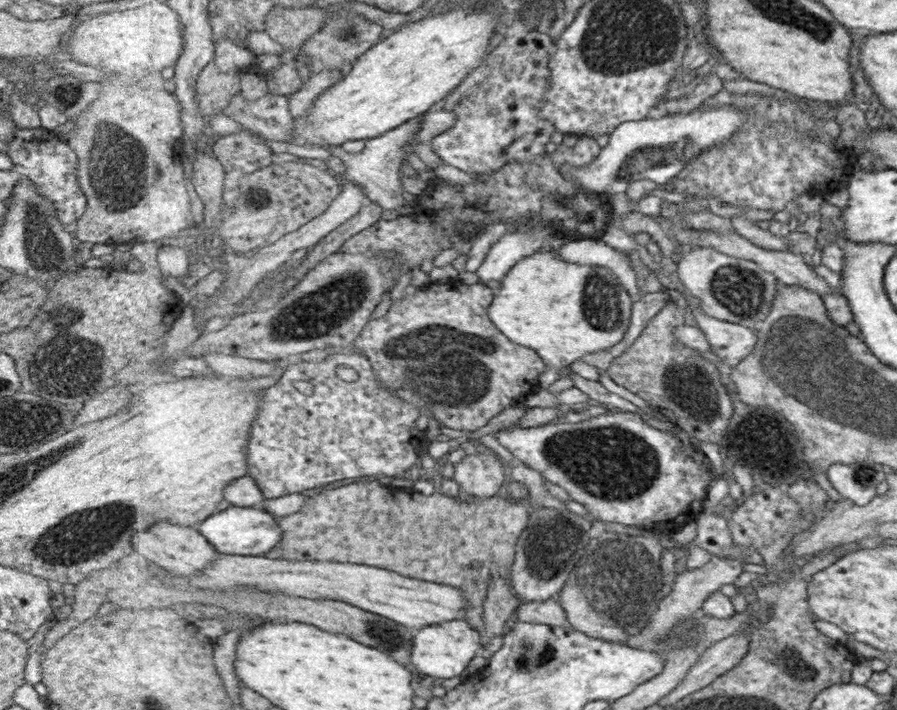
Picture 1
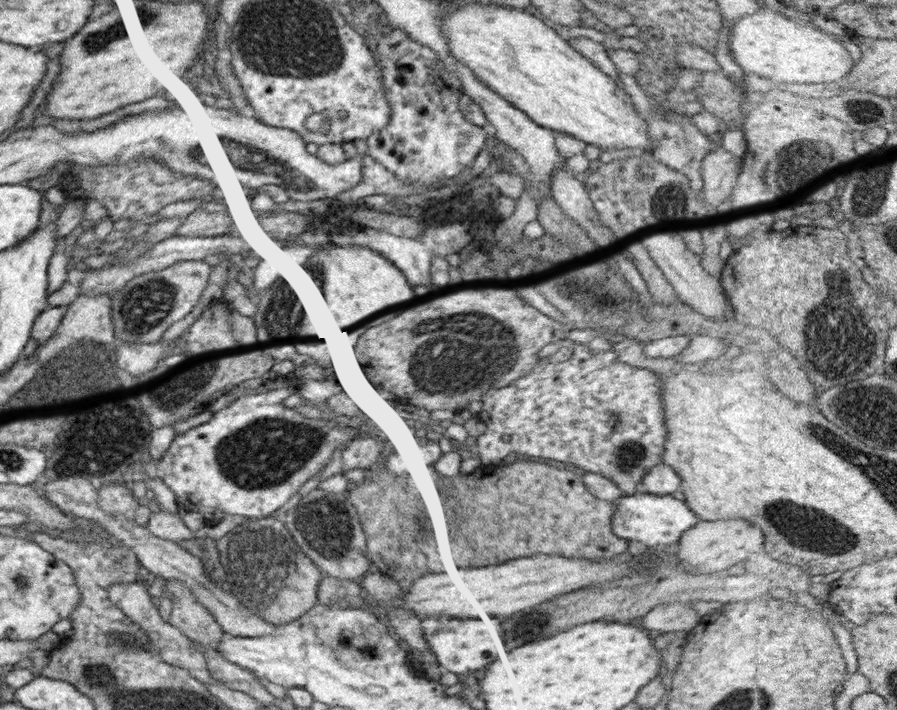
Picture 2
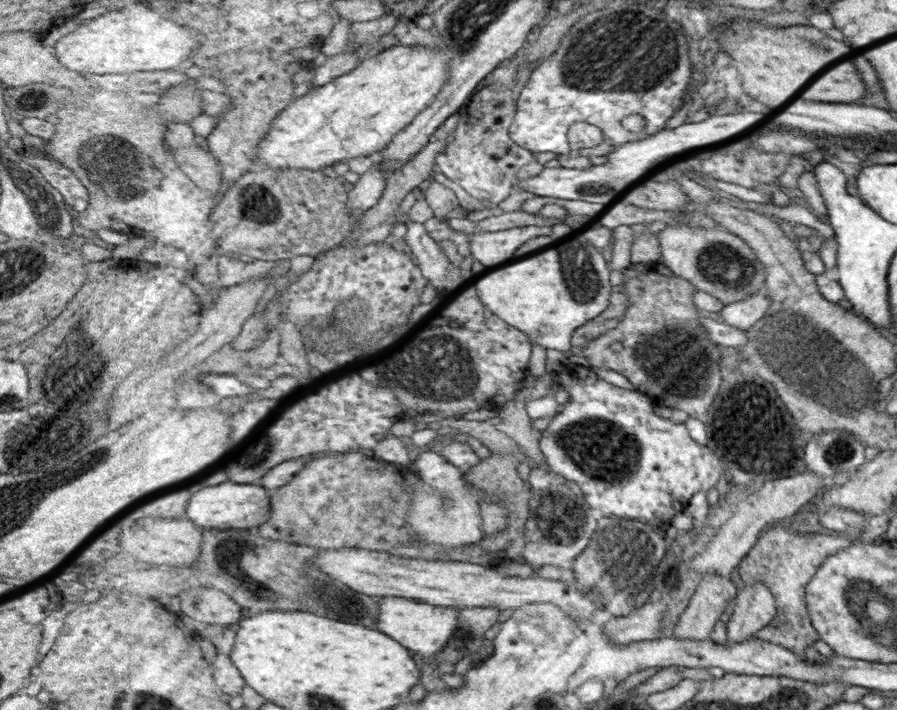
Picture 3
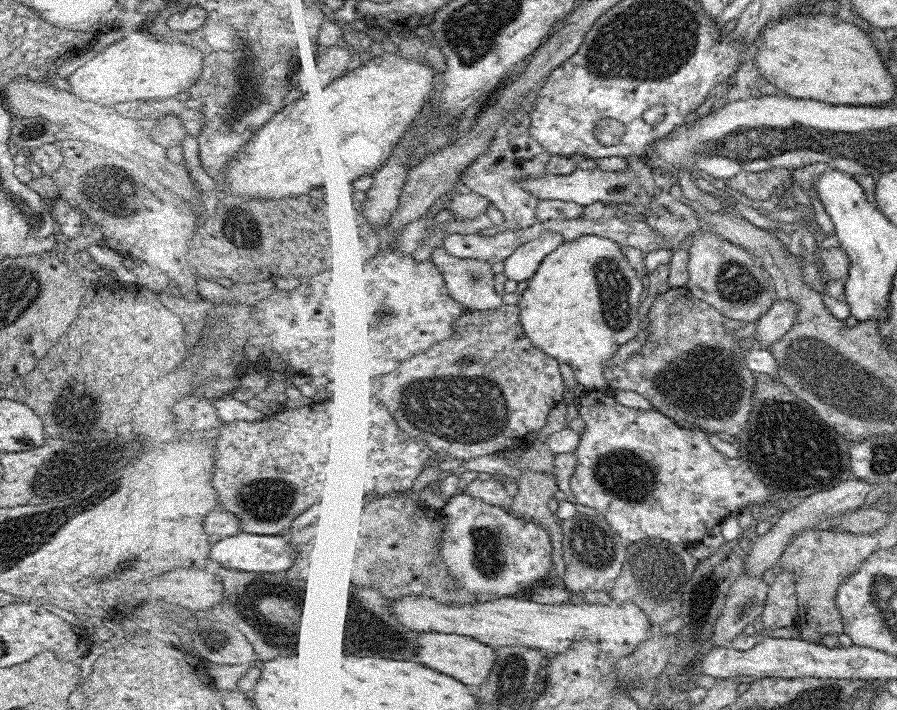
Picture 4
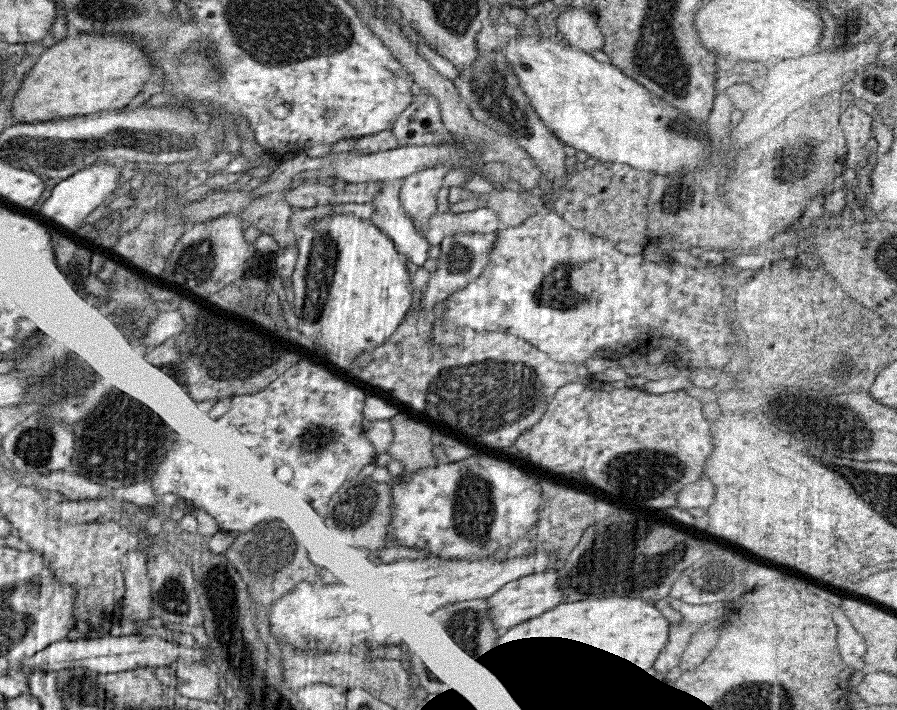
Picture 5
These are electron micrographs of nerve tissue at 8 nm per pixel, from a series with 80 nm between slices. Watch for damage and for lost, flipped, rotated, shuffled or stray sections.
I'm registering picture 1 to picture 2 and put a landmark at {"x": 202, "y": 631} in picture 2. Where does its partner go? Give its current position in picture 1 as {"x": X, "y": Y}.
{"x": 687, "y": 641}

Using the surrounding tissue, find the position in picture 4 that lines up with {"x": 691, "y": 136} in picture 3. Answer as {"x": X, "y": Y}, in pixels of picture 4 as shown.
{"x": 707, "y": 124}

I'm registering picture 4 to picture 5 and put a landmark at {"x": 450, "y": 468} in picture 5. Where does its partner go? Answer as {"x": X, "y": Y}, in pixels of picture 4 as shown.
{"x": 502, "y": 510}

